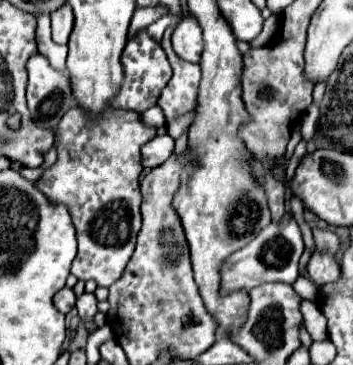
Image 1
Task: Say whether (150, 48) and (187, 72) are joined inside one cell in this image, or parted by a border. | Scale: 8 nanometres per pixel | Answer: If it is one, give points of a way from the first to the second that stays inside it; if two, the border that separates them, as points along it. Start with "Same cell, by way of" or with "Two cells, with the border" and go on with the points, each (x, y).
Two cells, with the border (157, 104), (162, 89), (170, 82), (173, 75), (173, 69), (168, 61), (166, 52), (162, 49), (161, 42)

